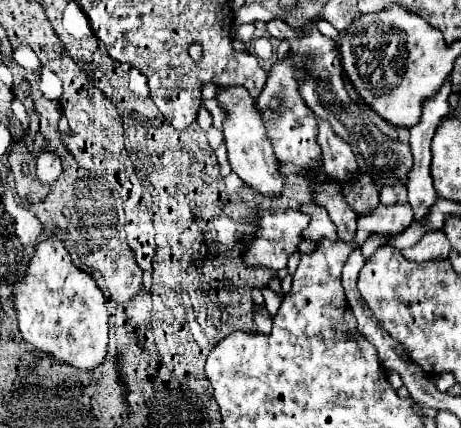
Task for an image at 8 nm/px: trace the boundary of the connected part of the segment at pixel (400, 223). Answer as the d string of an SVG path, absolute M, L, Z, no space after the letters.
M379 205L373 213L359 217L359 245L371 233L401 233L413 221L411 205Z

